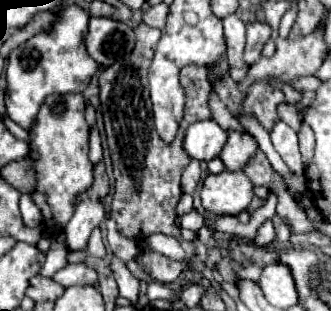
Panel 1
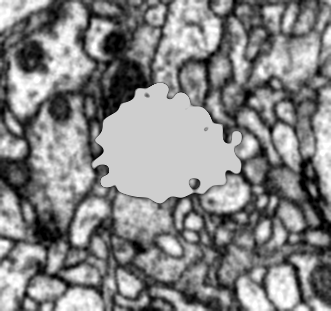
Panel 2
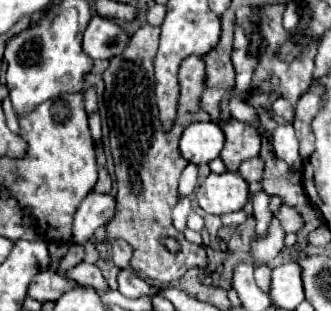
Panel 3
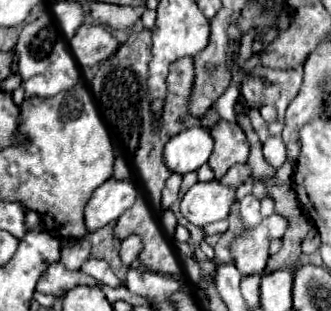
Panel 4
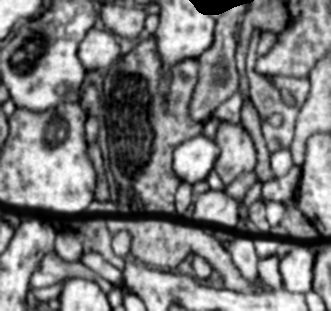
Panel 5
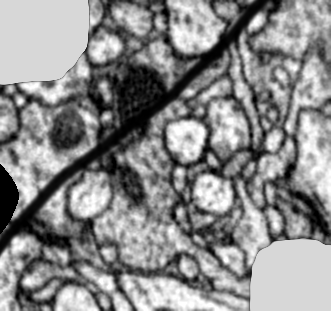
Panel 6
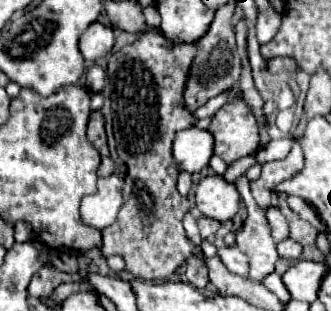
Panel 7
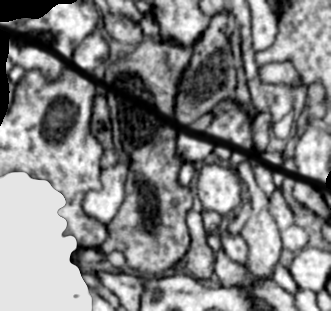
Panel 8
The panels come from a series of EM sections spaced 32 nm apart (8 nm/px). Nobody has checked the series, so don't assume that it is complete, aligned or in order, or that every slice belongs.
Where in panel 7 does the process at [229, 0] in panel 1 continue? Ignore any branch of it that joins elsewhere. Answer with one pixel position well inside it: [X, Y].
[214, 0]

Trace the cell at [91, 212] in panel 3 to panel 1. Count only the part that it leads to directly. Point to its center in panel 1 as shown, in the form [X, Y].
[89, 214]

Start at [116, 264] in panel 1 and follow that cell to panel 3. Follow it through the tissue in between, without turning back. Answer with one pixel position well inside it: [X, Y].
[132, 287]

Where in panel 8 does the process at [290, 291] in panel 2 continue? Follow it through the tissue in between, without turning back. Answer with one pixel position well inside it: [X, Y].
[312, 269]

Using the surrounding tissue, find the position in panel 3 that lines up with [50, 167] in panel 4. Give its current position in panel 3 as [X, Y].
[42, 172]

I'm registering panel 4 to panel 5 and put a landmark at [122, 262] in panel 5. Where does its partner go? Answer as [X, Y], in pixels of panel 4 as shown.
[127, 270]

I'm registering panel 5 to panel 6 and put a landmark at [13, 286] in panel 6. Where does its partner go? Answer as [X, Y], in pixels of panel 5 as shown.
[23, 283]

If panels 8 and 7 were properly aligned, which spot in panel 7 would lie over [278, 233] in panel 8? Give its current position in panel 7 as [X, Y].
[274, 244]

